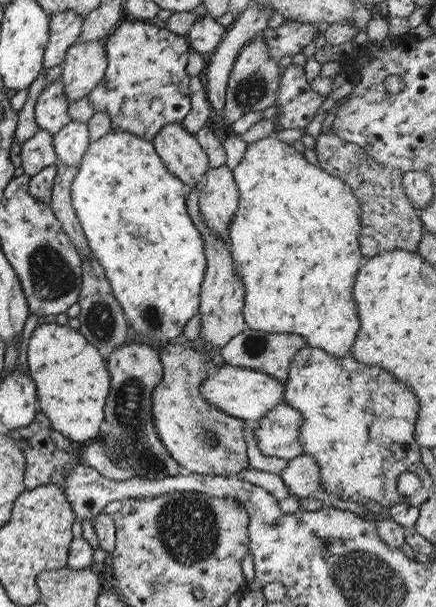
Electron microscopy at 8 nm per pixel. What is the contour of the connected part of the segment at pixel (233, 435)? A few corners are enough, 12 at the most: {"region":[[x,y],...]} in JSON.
{"region":[[192,343],[158,356],[151,413],[188,473],[235,478],[248,468],[245,421],[199,393],[217,370]]}

